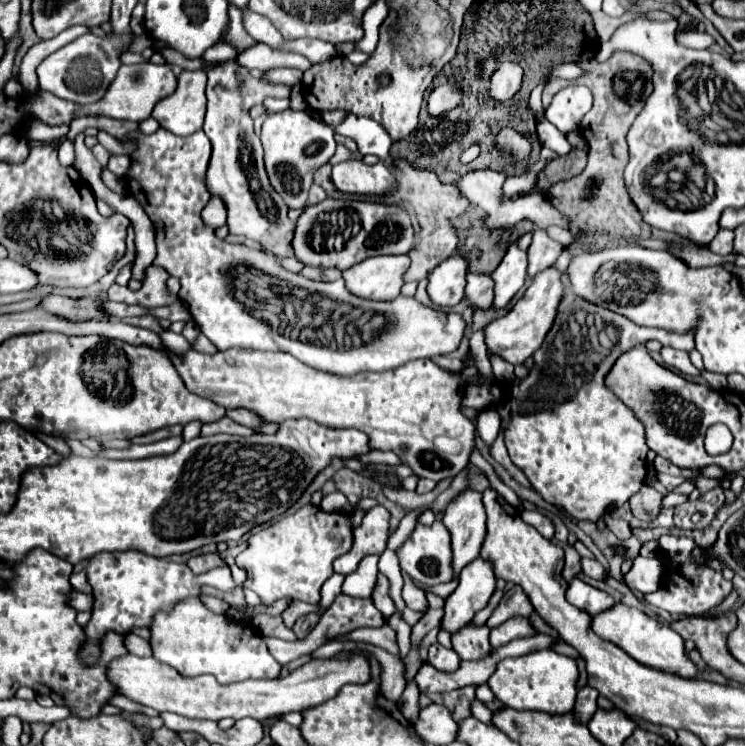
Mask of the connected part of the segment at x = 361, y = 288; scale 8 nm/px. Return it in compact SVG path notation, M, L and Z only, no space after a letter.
M407 254L369 257L367 261L343 271L345 287L361 299L391 301L401 291L403 273L409 263Z

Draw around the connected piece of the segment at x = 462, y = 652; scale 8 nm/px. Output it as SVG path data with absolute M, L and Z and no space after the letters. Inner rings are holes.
M465 625L459 633L453 635L453 649L463 661L479 661L487 657L493 651L489 643L489 627Z

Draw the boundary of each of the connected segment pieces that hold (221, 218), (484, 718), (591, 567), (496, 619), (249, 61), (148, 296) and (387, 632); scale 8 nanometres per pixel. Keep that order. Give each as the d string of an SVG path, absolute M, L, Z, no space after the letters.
M211 197L211 201L205 205L205 209L201 211L201 219L205 225L209 227L221 227L225 225L225 209L223 209L223 203L217 201L215 197Z
M481 701L473 703L473 717L485 725L493 725L493 711L487 705L483 705Z
M581 559L581 569L585 575L589 575L593 579L605 579L605 571L595 559Z
M515 585L513 589L509 589L509 591L503 595L499 607L491 613L487 625L489 625L489 627L497 627L497 625L501 625L503 621L507 621L509 617L515 617L515 615L529 617L531 611L533 611L533 605L531 605L529 597L525 595L525 591L523 591L519 585Z
M255 43L251 47L247 47L245 51L241 51L235 61L247 69L267 69L267 67L295 67L305 71L307 67L311 67L309 59L301 55L301 67L299 65L299 53L285 53L285 51L275 51L265 43Z
M150 265L145 270L145 279L138 291L132 291L132 305L140 305L153 309L161 305L171 305L177 301L177 295L170 293L166 287L166 281L170 275L161 267Z
M385 623L383 627L371 629L371 627L361 627L361 629L353 629L343 636L335 638L337 641L359 641L359 643L369 643L375 645L379 649L389 651L391 655L399 655L399 647L397 647L397 633Z

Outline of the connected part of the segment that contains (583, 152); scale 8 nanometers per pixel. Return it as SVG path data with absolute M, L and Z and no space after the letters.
M571 131L567 135L567 139L571 143L571 151L567 155L561 155L555 161L551 161L547 165L547 169L539 175L541 191L547 191L549 185L553 185L559 179L567 179L567 177L573 177L579 171L583 171L583 167L587 163L587 141L583 139L583 135L579 131Z

